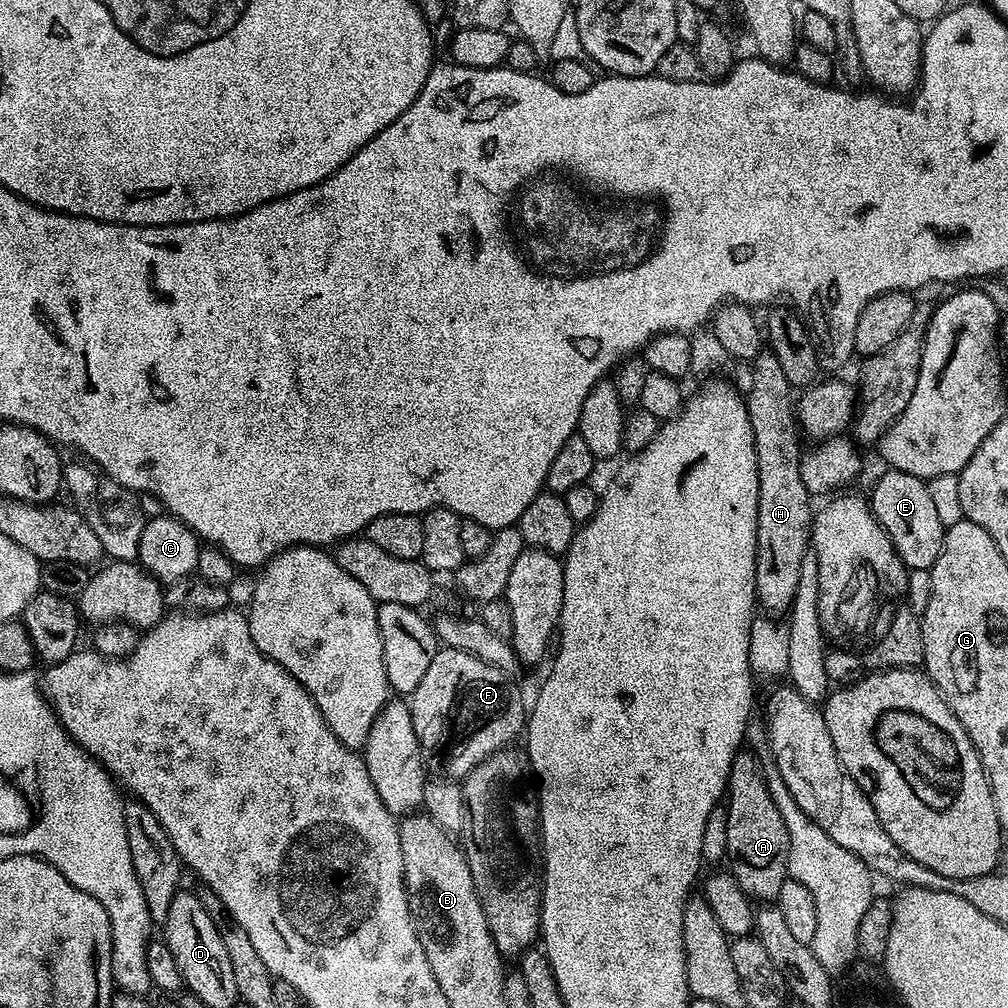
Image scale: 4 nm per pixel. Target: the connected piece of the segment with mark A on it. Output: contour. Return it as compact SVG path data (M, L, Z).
M741 750L734 758L726 796L727 859L732 860L730 871L733 878L738 882L738 886L742 886L742 890L749 898L758 902L779 901L782 886L790 878L788 875L790 834L768 789L765 769L760 769L760 760L754 753Z

